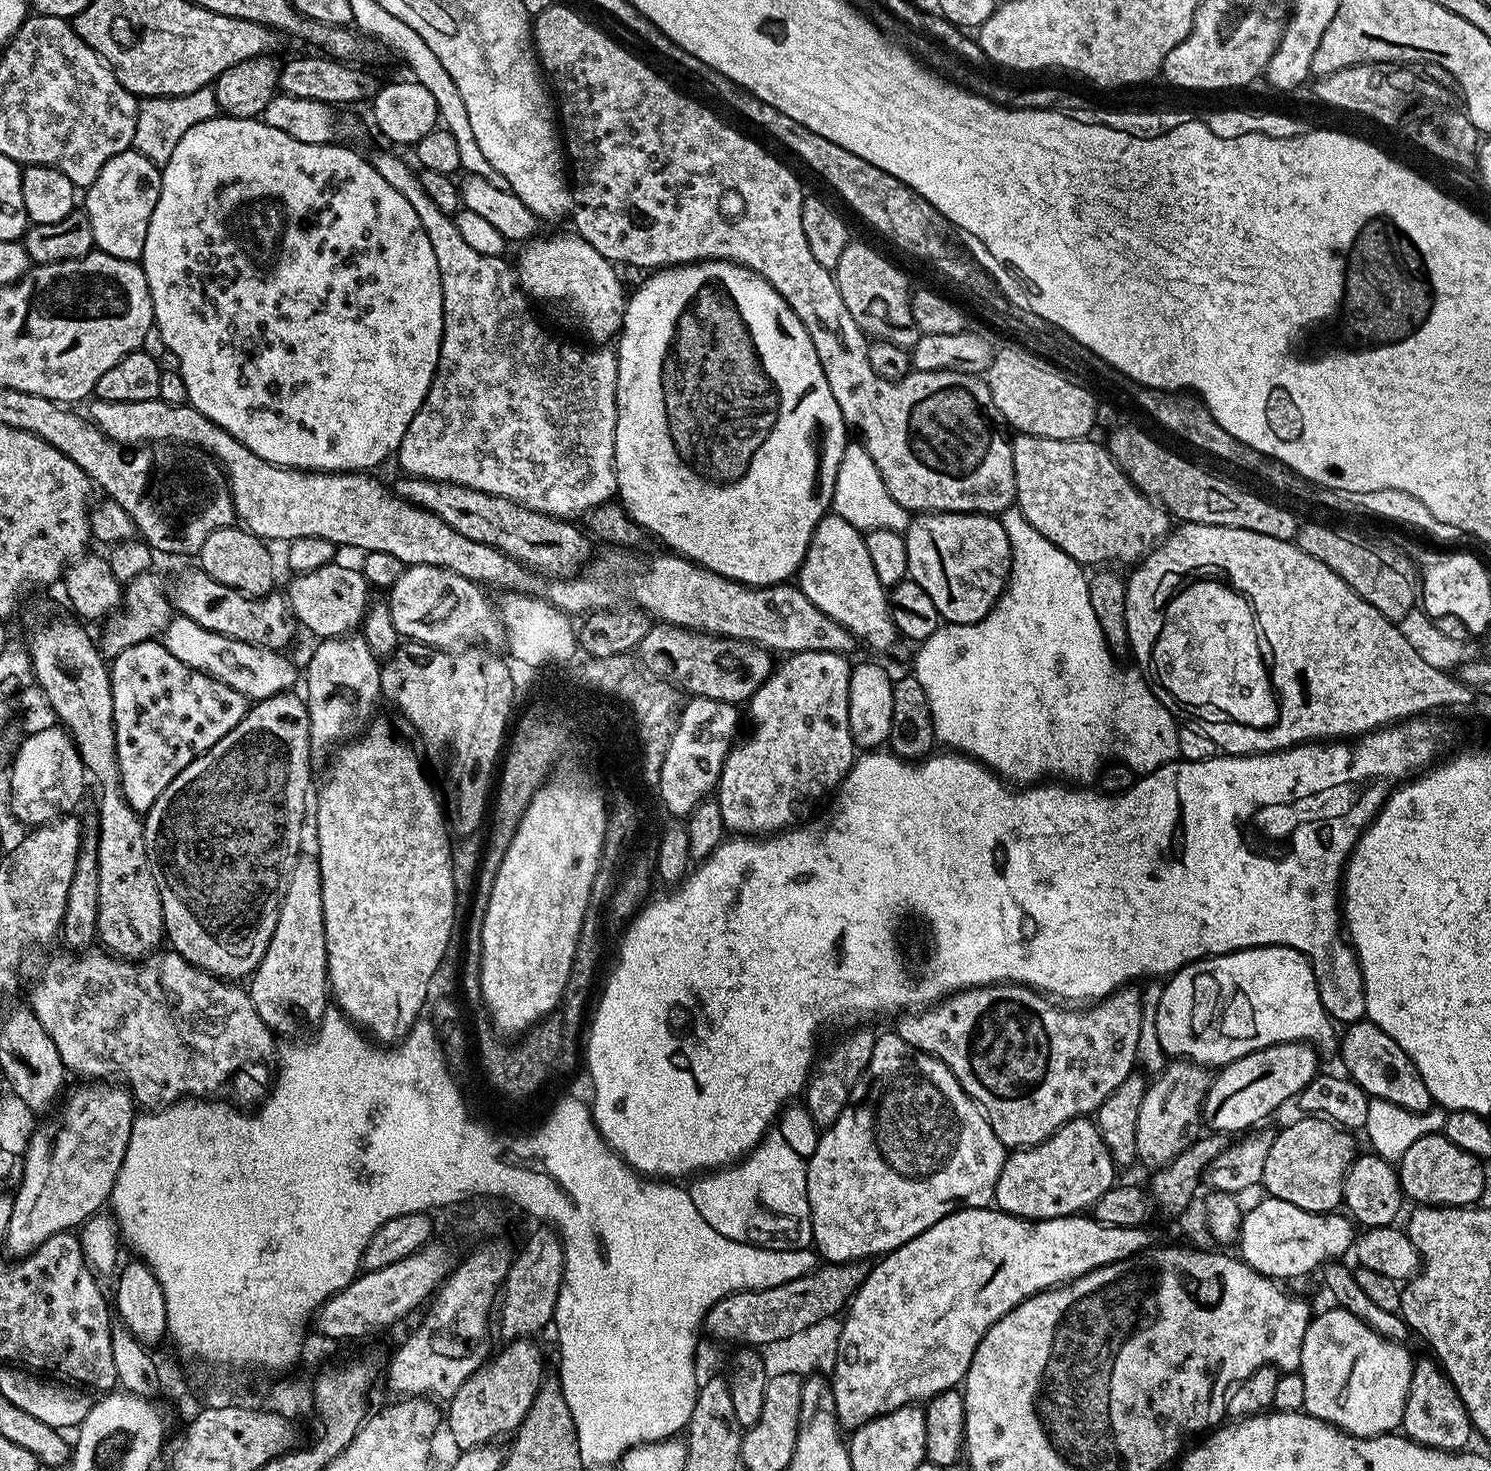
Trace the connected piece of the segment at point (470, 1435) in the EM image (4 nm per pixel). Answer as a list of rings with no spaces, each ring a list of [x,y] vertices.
[[[532,1338],[507,1341],[503,1345],[504,1349],[496,1357],[492,1356],[484,1362],[472,1377],[466,1378],[458,1392],[447,1401],[448,1432],[457,1444],[457,1449],[491,1444],[499,1441],[499,1436],[507,1437],[519,1428],[546,1375],[544,1356],[536,1342]]]

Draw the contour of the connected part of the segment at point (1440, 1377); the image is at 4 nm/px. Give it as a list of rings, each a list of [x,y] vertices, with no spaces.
[[[1431,1355],[1424,1356],[1412,1365],[1412,1377],[1410,1378],[1410,1390],[1406,1394],[1406,1410],[1402,1414],[1402,1432],[1408,1439],[1418,1442],[1427,1448],[1437,1448],[1443,1452],[1459,1452],[1467,1449],[1468,1444],[1474,1440],[1472,1419],[1468,1416],[1468,1407],[1462,1402],[1458,1390],[1452,1385],[1452,1380],[1440,1367],[1440,1361]]]

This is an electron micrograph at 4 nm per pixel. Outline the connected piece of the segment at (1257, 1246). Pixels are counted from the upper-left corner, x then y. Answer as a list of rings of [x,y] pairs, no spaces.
[[[1270,1195],[1263,1199],[1243,1213],[1238,1233],[1239,1259],[1255,1272],[1284,1282],[1287,1276],[1304,1276],[1316,1267],[1317,1271],[1329,1262],[1339,1261],[1347,1252],[1349,1255],[1358,1232],[1347,1215],[1339,1211],[1307,1212]]]

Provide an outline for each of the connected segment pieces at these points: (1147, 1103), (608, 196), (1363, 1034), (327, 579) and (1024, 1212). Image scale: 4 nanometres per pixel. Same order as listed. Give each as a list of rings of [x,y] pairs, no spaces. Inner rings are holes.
[[[1176,1058],[1153,1080],[1156,1081],[1145,1087],[1136,1130],[1136,1160],[1144,1163],[1148,1170],[1163,1168],[1197,1139],[1196,1127],[1202,1124],[1204,1099],[1212,1084],[1212,1076],[1205,1065]]]
[[[552,2],[548,8],[534,16],[534,44],[538,49],[538,63],[554,93],[554,104],[558,109],[558,124],[562,129],[562,144],[570,161],[570,185],[572,192],[572,209],[570,220],[576,223],[575,231],[598,254],[611,260],[613,265],[633,264],[636,268],[659,270],[677,264],[694,264],[698,260],[731,260],[734,264],[742,264],[754,270],[763,280],[768,280],[778,294],[798,314],[798,318],[806,326],[810,338],[814,342],[814,350],[818,350],[818,362],[822,362],[822,370],[826,374],[826,382],[830,382],[830,394],[834,394],[834,402],[838,402],[838,410],[842,410],[845,425],[858,435],[870,458],[873,459],[878,473],[889,488],[890,497],[894,498],[908,513],[921,512],[983,512],[999,514],[1013,507],[1016,499],[1016,483],[1014,482],[1014,462],[1012,461],[1012,441],[1009,433],[1004,433],[1001,421],[994,406],[994,398],[988,389],[987,379],[970,372],[954,370],[934,370],[933,372],[909,371],[900,380],[882,378],[870,366],[868,346],[869,337],[854,322],[854,314],[846,310],[846,302],[842,302],[842,294],[836,285],[835,275],[822,266],[810,254],[810,242],[806,242],[806,230],[802,230],[802,206],[806,189],[800,180],[779,160],[771,156],[760,144],[755,144],[748,136],[743,136],[736,128],[723,124],[708,108],[703,108],[696,100],[683,96],[672,84],[667,84],[648,64],[643,64],[632,52],[627,52],[616,40],[611,40],[600,28],[595,28],[588,20],[583,20],[572,8],[563,8],[558,2]]]
[[[1357,1020],[1343,1029],[1338,1040],[1339,1056],[1344,1063],[1343,1071],[1354,1083],[1362,1086],[1369,1097],[1388,1100],[1412,1113],[1425,1113],[1433,1107],[1432,1095],[1426,1090],[1426,1082],[1422,1082],[1422,1074],[1418,1074],[1418,1066],[1414,1066],[1406,1050],[1402,1050],[1386,1030],[1371,1020]]]
[[[333,562],[291,578],[286,589],[288,604],[296,615],[297,625],[301,629],[309,628],[313,637],[343,638],[363,625],[370,603],[370,585],[359,567],[347,568],[340,562]]]
[[[1095,1119],[1068,1120],[1049,1140],[1013,1151],[1005,1159],[994,1204],[999,1211],[1024,1220],[1075,1216],[1091,1209],[1117,1183],[1116,1172],[1118,1166],[1110,1158],[1106,1142],[1102,1142]]]

